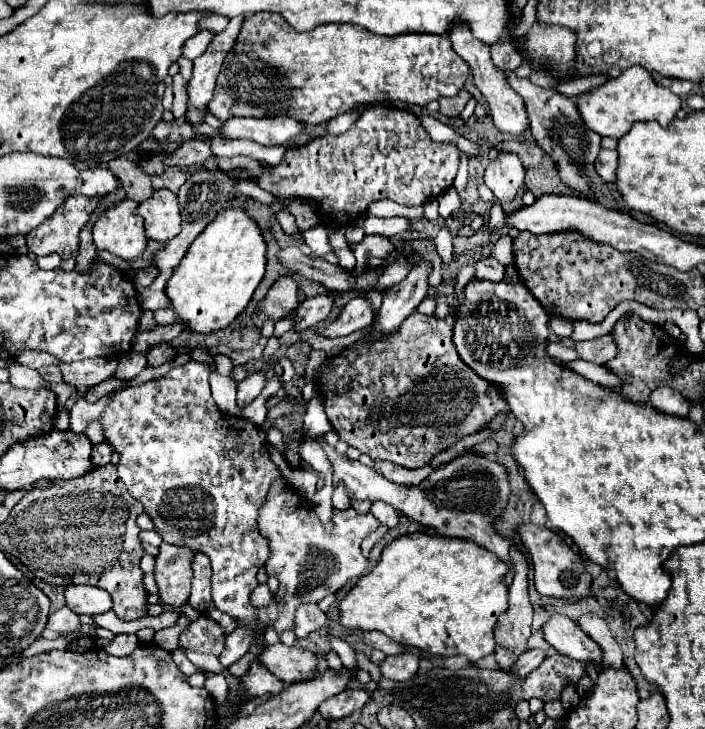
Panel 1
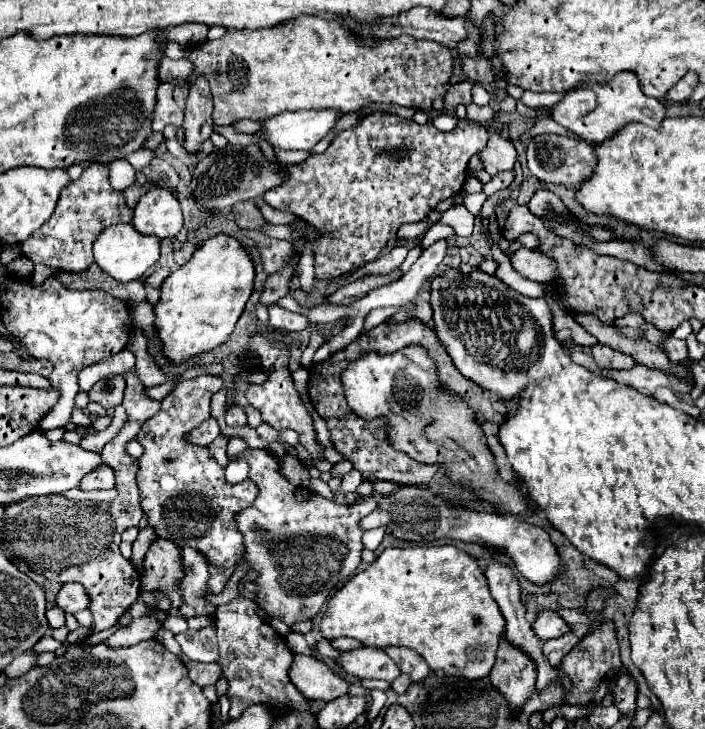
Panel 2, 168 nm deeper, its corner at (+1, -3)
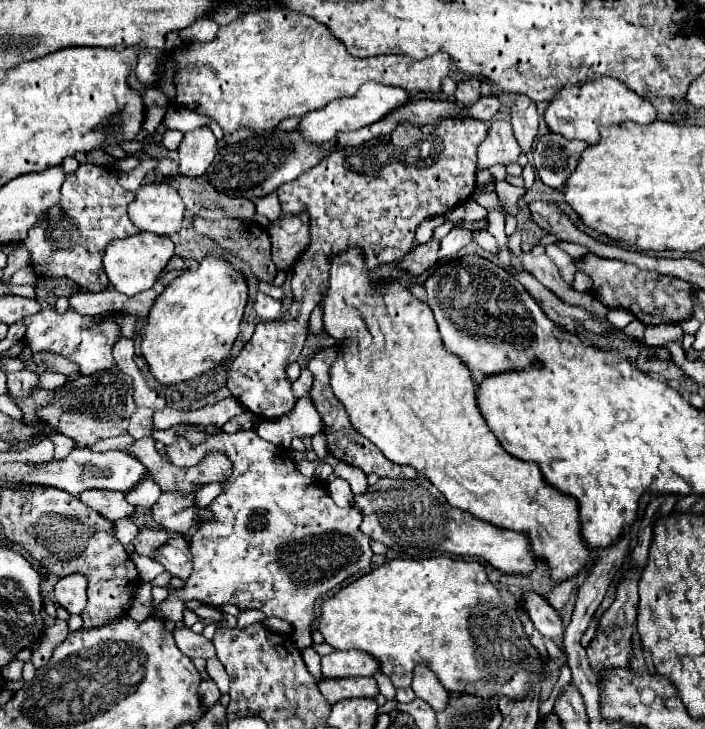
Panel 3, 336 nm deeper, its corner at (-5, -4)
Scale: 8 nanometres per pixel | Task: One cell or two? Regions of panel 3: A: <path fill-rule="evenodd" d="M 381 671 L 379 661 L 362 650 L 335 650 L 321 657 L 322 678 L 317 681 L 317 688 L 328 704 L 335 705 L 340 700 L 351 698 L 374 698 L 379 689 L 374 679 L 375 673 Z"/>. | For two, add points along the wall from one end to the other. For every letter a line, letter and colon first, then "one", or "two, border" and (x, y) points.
A: two, border (322, 677), (352, 675), (372, 677)

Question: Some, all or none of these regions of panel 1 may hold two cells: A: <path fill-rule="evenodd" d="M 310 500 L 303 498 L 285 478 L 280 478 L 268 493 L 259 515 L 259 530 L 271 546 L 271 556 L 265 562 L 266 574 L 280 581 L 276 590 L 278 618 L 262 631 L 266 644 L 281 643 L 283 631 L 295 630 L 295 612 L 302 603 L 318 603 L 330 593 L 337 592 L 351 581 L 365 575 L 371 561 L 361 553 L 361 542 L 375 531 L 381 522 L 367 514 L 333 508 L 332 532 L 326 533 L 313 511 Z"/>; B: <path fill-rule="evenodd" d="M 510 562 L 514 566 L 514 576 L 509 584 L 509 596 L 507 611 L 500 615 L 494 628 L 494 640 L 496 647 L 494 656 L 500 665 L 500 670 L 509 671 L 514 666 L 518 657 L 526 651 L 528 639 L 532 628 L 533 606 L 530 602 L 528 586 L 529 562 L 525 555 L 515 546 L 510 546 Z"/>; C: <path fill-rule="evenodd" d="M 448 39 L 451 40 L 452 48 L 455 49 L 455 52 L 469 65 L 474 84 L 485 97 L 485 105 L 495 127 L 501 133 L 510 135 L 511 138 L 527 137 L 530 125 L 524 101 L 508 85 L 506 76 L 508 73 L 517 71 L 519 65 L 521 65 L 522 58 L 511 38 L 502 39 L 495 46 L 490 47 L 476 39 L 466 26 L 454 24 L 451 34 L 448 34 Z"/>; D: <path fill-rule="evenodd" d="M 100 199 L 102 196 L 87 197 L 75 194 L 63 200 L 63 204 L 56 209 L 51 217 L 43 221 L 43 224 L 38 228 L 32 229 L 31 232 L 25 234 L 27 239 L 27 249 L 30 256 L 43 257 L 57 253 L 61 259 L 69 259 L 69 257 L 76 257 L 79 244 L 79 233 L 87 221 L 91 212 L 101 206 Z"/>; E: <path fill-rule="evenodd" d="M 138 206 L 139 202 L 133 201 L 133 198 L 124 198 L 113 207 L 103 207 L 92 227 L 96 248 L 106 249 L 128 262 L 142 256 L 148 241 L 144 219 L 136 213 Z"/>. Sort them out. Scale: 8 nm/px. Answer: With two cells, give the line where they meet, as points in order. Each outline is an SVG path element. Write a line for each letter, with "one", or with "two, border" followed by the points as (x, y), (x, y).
A: one
B: one
C: two, border (491, 47), (489, 49), (489, 56), (494, 66), (506, 73)
D: one
E: one

